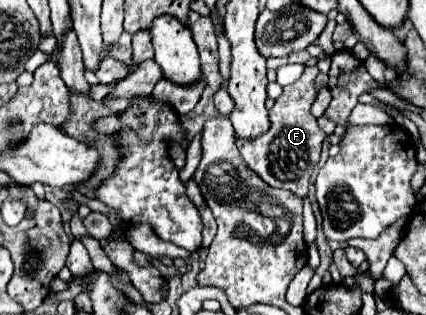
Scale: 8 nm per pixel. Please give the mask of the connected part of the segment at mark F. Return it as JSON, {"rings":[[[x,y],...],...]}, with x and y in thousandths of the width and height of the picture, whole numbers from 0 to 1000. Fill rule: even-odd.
{"rings":[[[744,210],[716,216],[707,248],[678,273],[664,279],[664,298],[650,311],[646,337],[631,349],[636,406],[589,444],[570,444],[552,432],[552,457],[575,502],[580,527],[617,565],[641,597],[669,597],[688,616],[716,629],[721,622],[721,584],[735,546],[735,527],[749,514],[754,463],[763,444],[763,419],[749,406],[744,375],[730,362],[730,330],[739,324],[744,279],[739,248],[749,235]]]}

